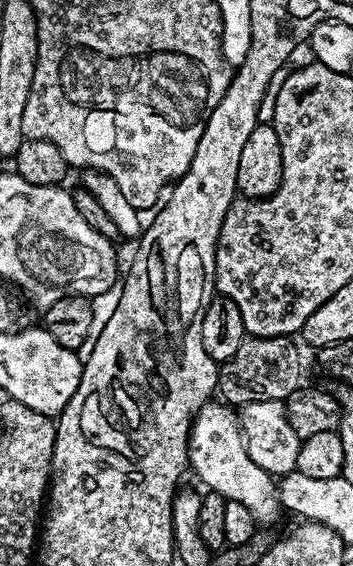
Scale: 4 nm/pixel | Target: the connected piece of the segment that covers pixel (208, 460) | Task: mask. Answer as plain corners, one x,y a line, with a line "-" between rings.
210,402
200,408
193,417
193,426
189,430
189,468
206,484
204,487
208,491
219,493
226,501
234,500
247,506
258,525
269,524
277,515
282,515
278,485
274,477
255,466
255,462
251,462
251,454
247,454
245,440
241,436
238,413
230,405
224,402

